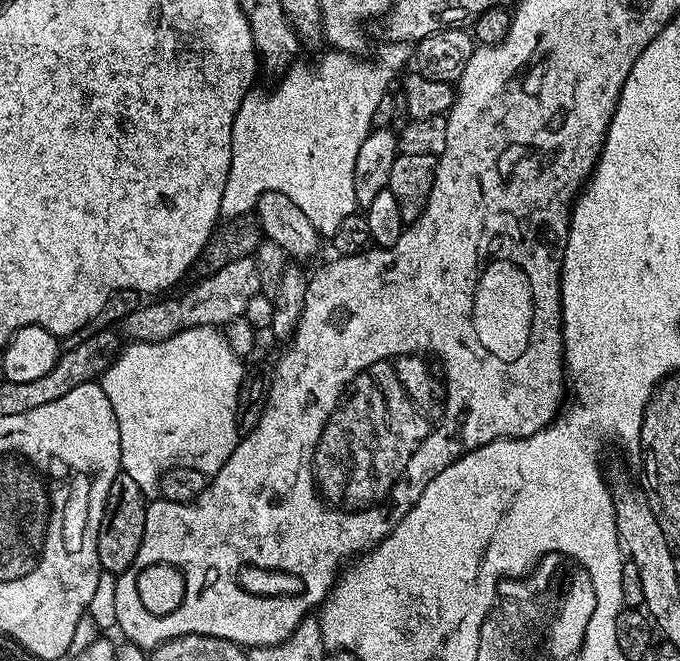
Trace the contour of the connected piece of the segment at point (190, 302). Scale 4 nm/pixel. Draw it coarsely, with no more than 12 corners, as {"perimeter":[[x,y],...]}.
{"perimeter":[[251,256],[122,321],[129,341],[223,326],[261,295]]}

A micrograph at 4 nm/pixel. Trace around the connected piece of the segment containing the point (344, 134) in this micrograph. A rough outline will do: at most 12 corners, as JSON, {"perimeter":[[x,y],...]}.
{"perimeter":[[328,50],[234,118],[221,217],[286,194],[332,237],[357,215],[354,162],[388,83]]}

